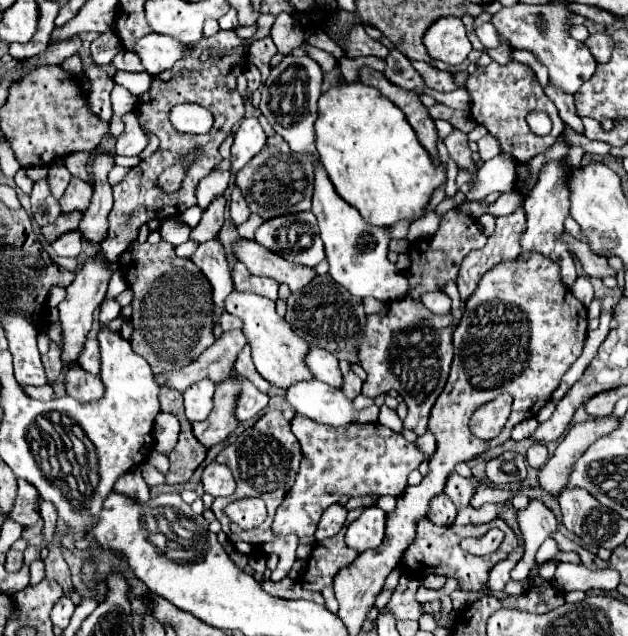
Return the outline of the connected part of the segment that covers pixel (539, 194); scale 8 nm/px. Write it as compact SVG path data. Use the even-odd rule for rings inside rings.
M561 134L557 138L557 142L565 142L569 146L569 152L557 160L551 160L547 162L541 172L539 172L539 180L537 184L531 188L529 196L525 198L525 216L527 216L527 230L525 234L521 236L521 246L523 250L535 250L535 252L541 252L545 256L549 256L551 260L555 260L559 266L561 266L561 276L563 276L563 282L570 288L571 284L577 279L577 272L575 262L573 262L573 256L569 254L567 246L563 244L561 240L561 234L563 234L563 224L565 224L565 218L569 216L569 188L567 188L567 174L571 170L577 170L581 168L581 160L583 160L583 154L585 150L579 148L579 146L573 146L565 134Z

